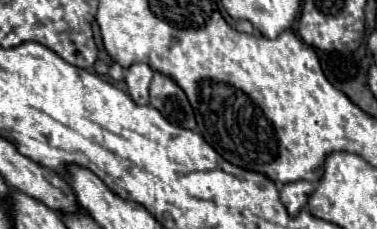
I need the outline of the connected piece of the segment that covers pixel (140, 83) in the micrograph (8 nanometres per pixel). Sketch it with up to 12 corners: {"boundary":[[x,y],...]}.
{"boundary":[[144,63],[128,67],[124,81],[134,103],[148,105],[154,71]]}

